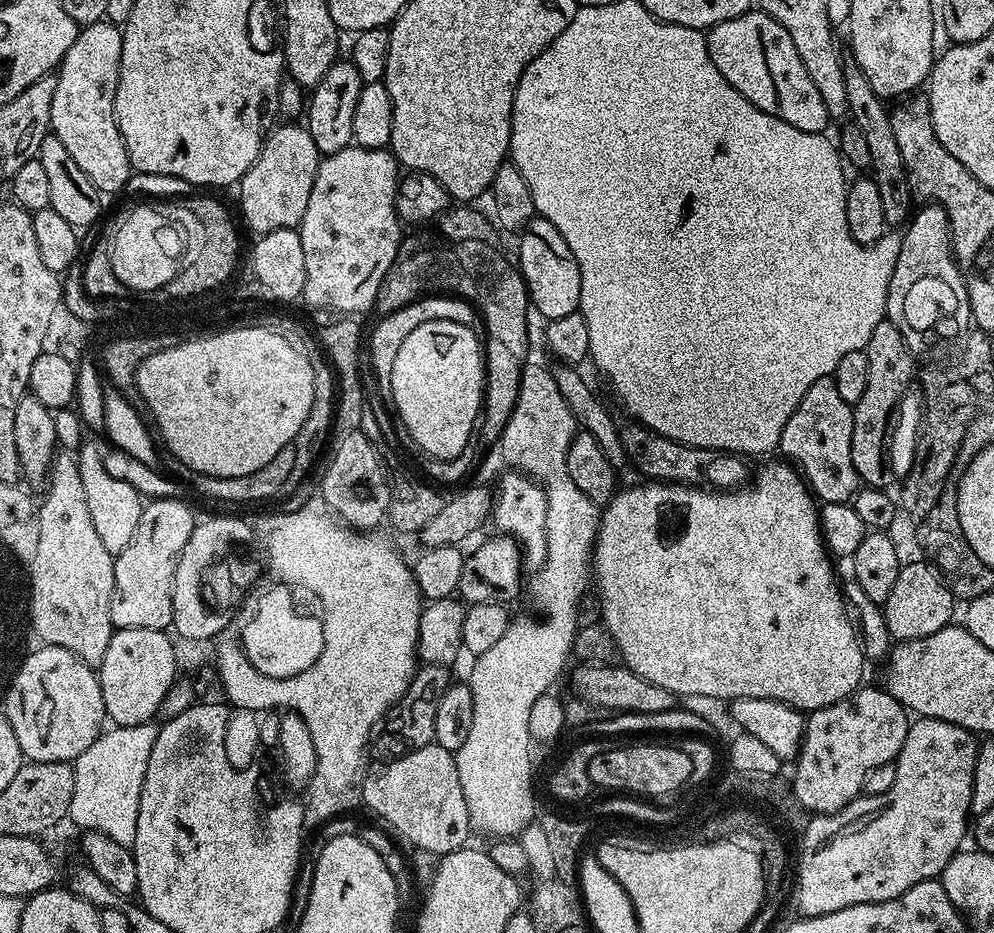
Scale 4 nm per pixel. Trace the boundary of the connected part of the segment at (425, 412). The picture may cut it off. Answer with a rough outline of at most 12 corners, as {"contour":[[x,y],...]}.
{"contour":[[422,322],[392,363],[394,411],[429,456],[469,447],[486,379],[466,324]]}

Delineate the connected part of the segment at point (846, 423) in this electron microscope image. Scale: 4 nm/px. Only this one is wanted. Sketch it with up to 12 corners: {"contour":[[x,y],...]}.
{"contour":[[824,376],[782,426],[778,452],[813,497],[860,491],[852,405]]}

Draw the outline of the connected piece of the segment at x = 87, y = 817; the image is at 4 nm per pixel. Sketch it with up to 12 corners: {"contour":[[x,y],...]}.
{"contour":[[154,722],[117,725],[72,762],[68,811],[130,850]]}

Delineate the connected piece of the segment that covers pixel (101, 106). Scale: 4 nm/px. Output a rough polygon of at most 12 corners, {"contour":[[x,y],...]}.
{"contour":[[83,25],[51,135],[101,194],[134,173],[114,110],[123,31]]}

